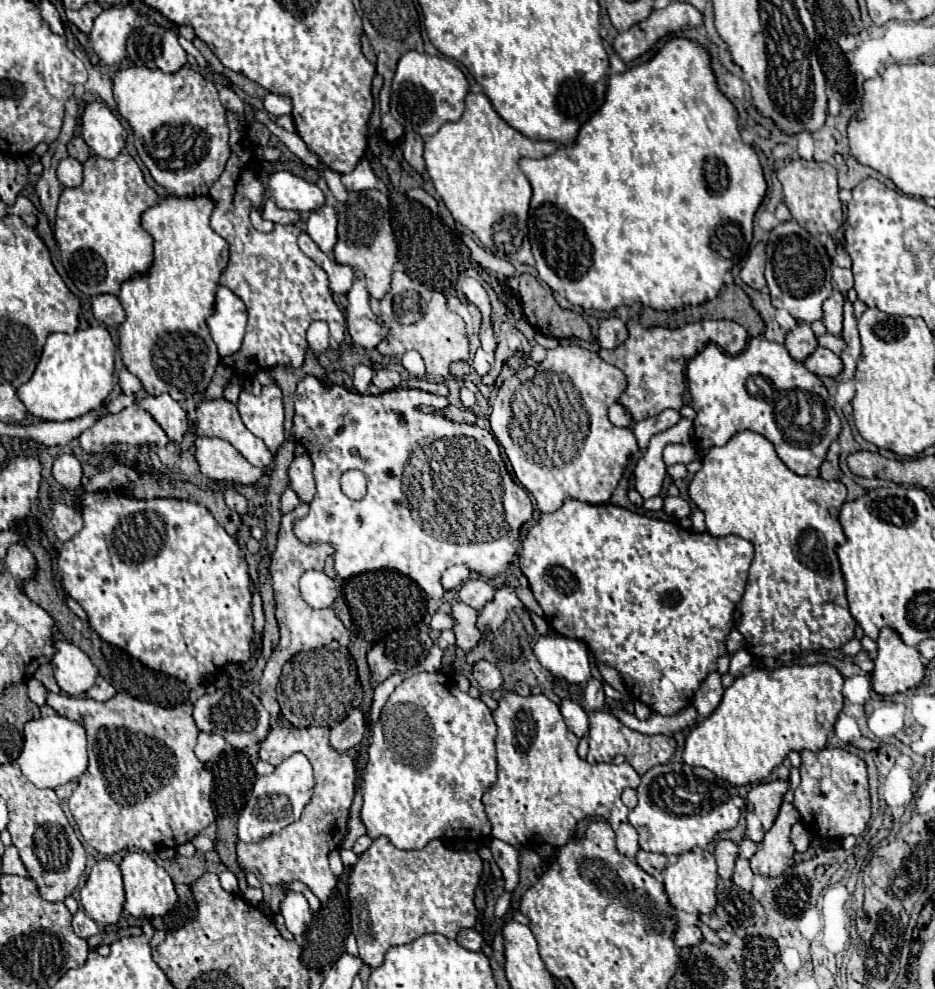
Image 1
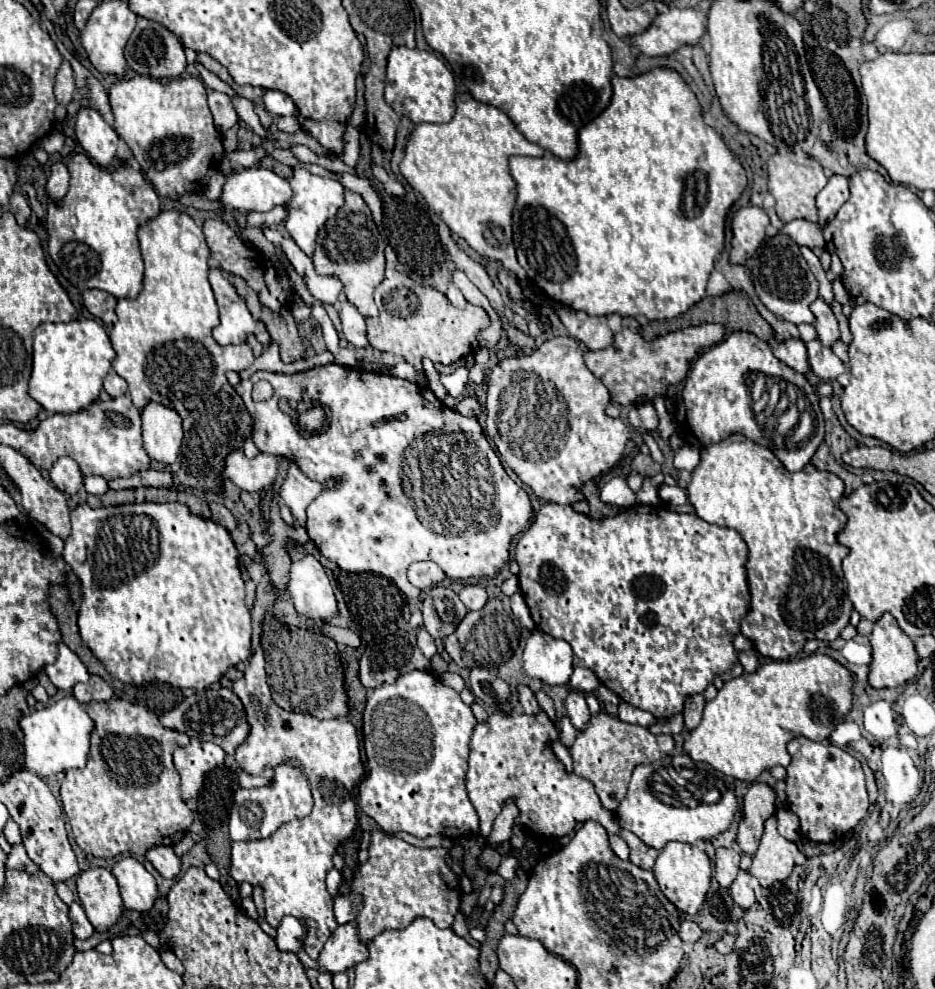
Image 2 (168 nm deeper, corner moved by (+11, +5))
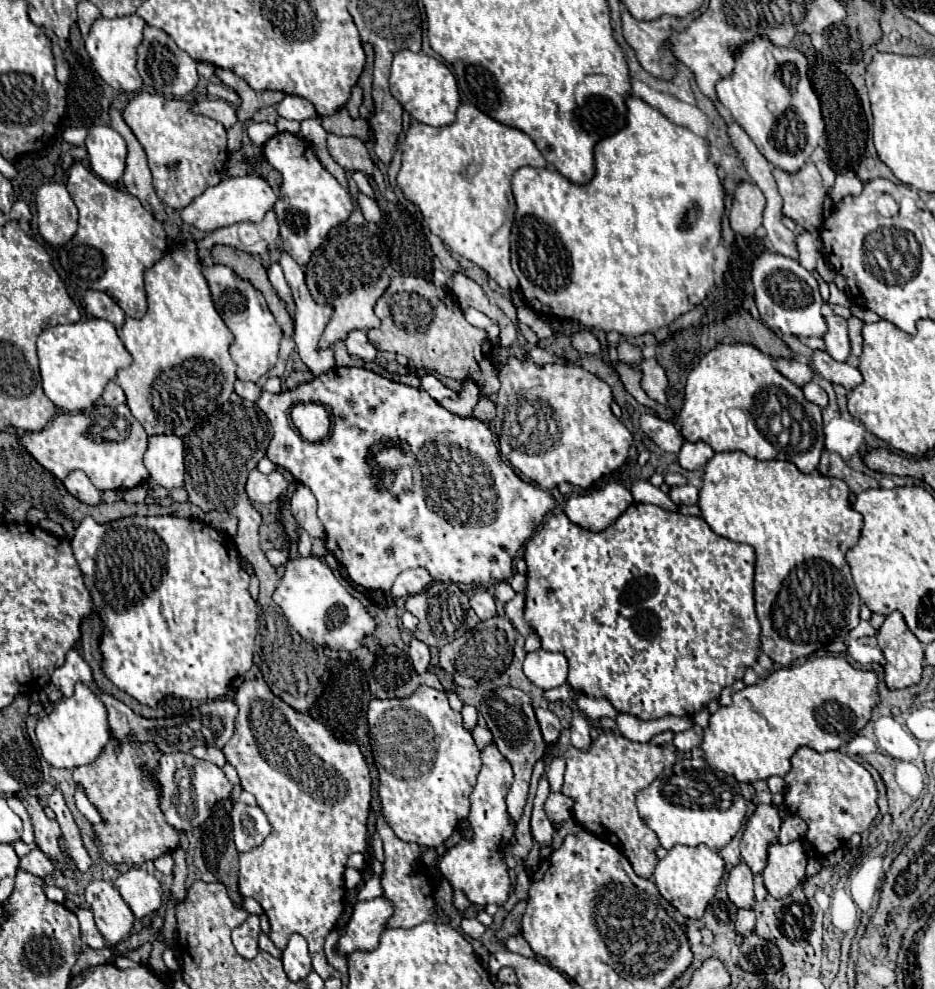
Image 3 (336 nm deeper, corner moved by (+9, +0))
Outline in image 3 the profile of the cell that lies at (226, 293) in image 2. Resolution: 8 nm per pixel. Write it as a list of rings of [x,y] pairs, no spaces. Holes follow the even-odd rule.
[[[209,265],[209,267],[203,267],[203,275],[209,283],[215,309],[219,311],[225,325],[229,327],[229,331],[235,337],[235,343],[231,343],[229,353],[231,353],[233,361],[237,363],[237,379],[257,381],[277,363],[279,343],[283,337],[279,325],[275,323],[271,311],[267,309],[263,295],[251,283],[239,279],[229,267]]]

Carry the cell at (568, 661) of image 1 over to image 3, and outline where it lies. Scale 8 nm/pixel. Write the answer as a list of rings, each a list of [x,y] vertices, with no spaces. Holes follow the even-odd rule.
[[[537,649],[533,653],[527,653],[523,661],[523,671],[531,683],[535,683],[539,689],[555,689],[567,681],[569,663],[565,655],[551,653],[545,649]]]

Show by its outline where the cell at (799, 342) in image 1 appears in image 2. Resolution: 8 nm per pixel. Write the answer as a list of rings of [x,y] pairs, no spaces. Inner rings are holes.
[[[785,340],[773,346],[773,354],[779,362],[783,362],[785,366],[793,368],[799,374],[807,374],[809,372],[809,362],[807,362],[807,348],[803,340]]]

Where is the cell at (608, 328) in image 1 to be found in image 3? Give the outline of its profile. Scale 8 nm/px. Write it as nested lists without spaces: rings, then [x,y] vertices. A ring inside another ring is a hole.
[[[589,329],[575,333],[573,345],[577,347],[579,353],[585,353],[585,355],[599,355],[601,353],[601,343],[597,341],[597,337]]]

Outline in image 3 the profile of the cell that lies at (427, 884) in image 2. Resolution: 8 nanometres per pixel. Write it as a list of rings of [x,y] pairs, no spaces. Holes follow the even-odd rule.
[[[383,823],[379,827],[379,835],[383,841],[383,849],[385,849],[383,873],[379,877],[381,887],[383,887],[381,897],[389,899],[393,903],[393,915],[387,919],[387,927],[391,927],[391,929],[393,927],[415,927],[415,925],[425,923],[425,921],[449,923],[449,917],[439,909],[439,905],[433,899],[433,893],[435,893],[433,879],[417,869],[417,861],[427,853],[427,847],[397,839],[387,823]]]

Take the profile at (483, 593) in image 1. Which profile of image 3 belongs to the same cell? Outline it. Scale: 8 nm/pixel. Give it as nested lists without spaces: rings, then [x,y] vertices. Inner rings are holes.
[[[487,591],[475,593],[473,597],[469,597],[469,603],[481,621],[495,615],[495,599]]]

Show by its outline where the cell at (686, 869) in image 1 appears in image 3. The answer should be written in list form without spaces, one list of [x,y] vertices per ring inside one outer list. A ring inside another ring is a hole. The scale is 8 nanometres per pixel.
[[[675,845],[655,867],[653,879],[659,889],[659,893],[683,915],[689,919],[703,917],[703,911],[709,903],[709,899],[715,895],[721,877],[725,871],[725,861],[719,857],[717,851],[709,849],[707,845],[697,847],[685,847]]]

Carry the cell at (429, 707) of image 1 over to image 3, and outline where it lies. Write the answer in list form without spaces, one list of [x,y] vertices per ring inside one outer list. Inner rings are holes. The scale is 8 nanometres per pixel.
[[[421,685],[411,697],[405,699],[371,699],[367,719],[373,759],[379,771],[381,819],[385,819],[393,833],[403,841],[439,847],[453,835],[457,825],[469,817],[469,795],[473,791],[477,771],[481,769],[479,749],[471,731],[463,725],[461,713],[451,709],[445,691]]]

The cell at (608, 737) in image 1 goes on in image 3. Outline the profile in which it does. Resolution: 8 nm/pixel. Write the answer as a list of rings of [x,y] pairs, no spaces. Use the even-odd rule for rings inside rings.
[[[601,731],[585,751],[571,745],[565,751],[565,759],[567,769],[561,791],[577,801],[573,807],[575,821],[599,839],[619,847],[633,865],[635,873],[649,879],[657,865],[655,847],[659,841],[655,833],[641,821],[635,807],[635,793],[647,787],[665,767],[675,763],[675,751],[653,743],[633,743],[619,733]]]

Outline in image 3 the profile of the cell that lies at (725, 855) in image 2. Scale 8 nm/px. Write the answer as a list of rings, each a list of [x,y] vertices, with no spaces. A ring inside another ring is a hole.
[[[743,861],[729,871],[727,893],[737,907],[753,907],[753,873]]]

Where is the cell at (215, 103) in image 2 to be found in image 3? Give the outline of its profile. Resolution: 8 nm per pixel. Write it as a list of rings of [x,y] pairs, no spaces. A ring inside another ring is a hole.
[[[203,99],[199,101],[195,107],[193,107],[195,113],[201,113],[205,117],[211,117],[215,121],[219,121],[225,129],[233,127],[235,121],[237,121],[237,115],[235,115],[235,107],[231,107],[227,101],[223,99]]]

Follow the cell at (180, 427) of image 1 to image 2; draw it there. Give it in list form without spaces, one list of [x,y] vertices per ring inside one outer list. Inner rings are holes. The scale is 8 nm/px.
[[[149,402],[143,408],[141,418],[143,418],[143,450],[155,462],[161,462],[165,466],[173,464],[183,442],[179,414],[175,414],[175,410],[167,410],[165,406]]]

